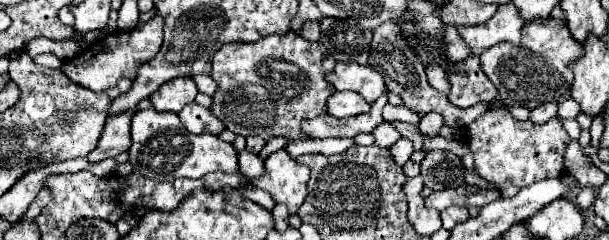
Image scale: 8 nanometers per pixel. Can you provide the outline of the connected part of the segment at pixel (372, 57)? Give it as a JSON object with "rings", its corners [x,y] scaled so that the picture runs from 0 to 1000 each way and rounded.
{"rings":[[[639,83],[632,100],[626,100],[616,133],[612,133],[612,175],[609,175],[609,225],[606,225],[606,267],[622,300],[629,300],[629,325],[632,325],[632,350],[635,350],[635,375],[639,383],[649,383],[658,400],[662,417],[662,442],[685,467],[685,475],[704,475],[704,467],[718,467],[727,483],[731,500],[731,525],[764,525],[764,517],[773,517],[783,483],[790,483],[803,433],[783,433],[783,442],[773,442],[773,450],[754,450],[754,442],[744,442],[737,417],[734,417],[734,392],[714,375],[704,333],[701,333],[701,308],[698,308],[698,275],[691,267],[688,233],[681,233],[681,217],[672,208],[668,192],[668,167],[658,133],[658,92],[655,83]]]}

